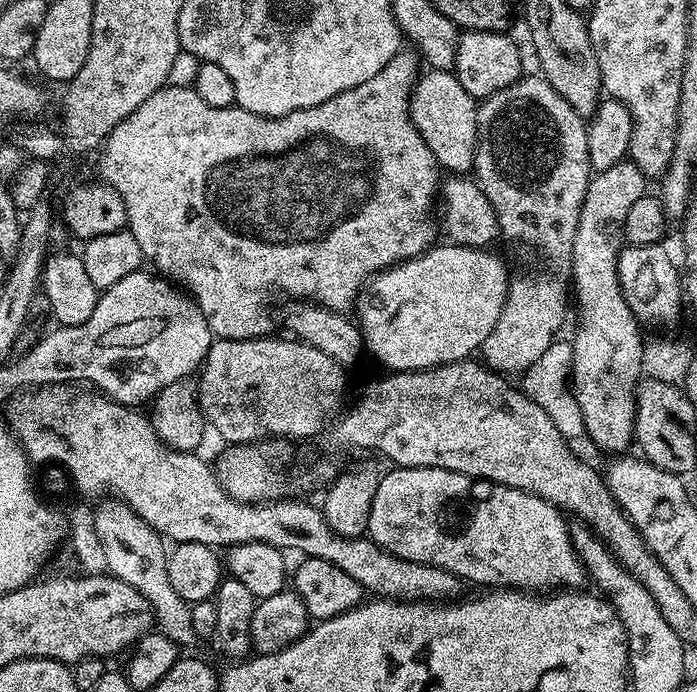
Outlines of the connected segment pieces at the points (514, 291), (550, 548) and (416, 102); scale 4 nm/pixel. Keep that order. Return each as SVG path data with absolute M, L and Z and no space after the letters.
M524 276L521 280L513 279L508 286L508 297L502 306L502 314L498 314L498 322L494 322L494 330L484 339L482 349L483 363L494 372L522 374L552 345L553 340L561 335L560 327L564 324L564 288L556 280L547 280L544 276Z
M393 467L391 471L385 471L378 482L378 490L374 494L374 506L370 506L370 522L366 533L367 539L374 541L378 546L382 546L385 552L394 554L398 558L406 558L410 562L438 566L442 570L460 577L461 581L468 583L469 580L472 584L484 584L480 586L514 588L517 590L576 590L583 585L580 583L585 583L584 564L578 558L568 533L569 521L564 521L567 520L565 513L554 507L550 502L505 484L494 484L491 480L474 480L470 476L463 476L457 472L442 470L441 468Z
M428 70L417 79L412 90L412 121L445 173L468 174L473 171L477 107L477 97L462 90L462 82L458 82L451 71Z

